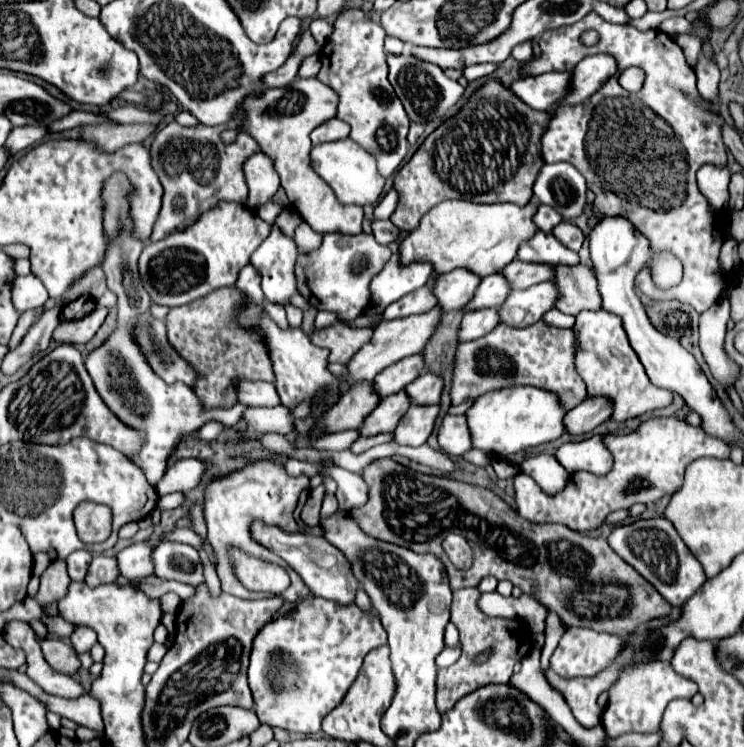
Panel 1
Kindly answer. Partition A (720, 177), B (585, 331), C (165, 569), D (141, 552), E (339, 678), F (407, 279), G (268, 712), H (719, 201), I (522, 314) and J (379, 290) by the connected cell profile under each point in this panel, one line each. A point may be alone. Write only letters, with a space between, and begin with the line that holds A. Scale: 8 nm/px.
A H
B
C
D
E G
F J
I

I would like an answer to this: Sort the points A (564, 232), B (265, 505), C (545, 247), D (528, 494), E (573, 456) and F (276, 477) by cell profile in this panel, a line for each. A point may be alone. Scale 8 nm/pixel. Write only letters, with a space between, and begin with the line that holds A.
A
B F
C
D
E

